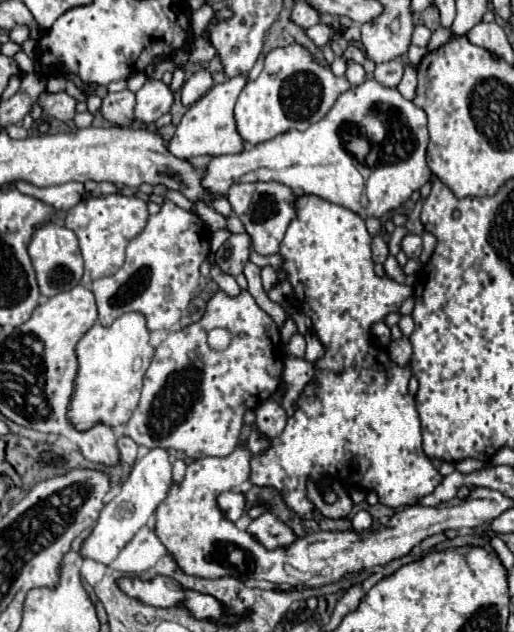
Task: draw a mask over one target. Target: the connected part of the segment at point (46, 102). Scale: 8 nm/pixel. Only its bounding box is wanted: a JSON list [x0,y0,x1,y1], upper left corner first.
[38,90,76,123]

